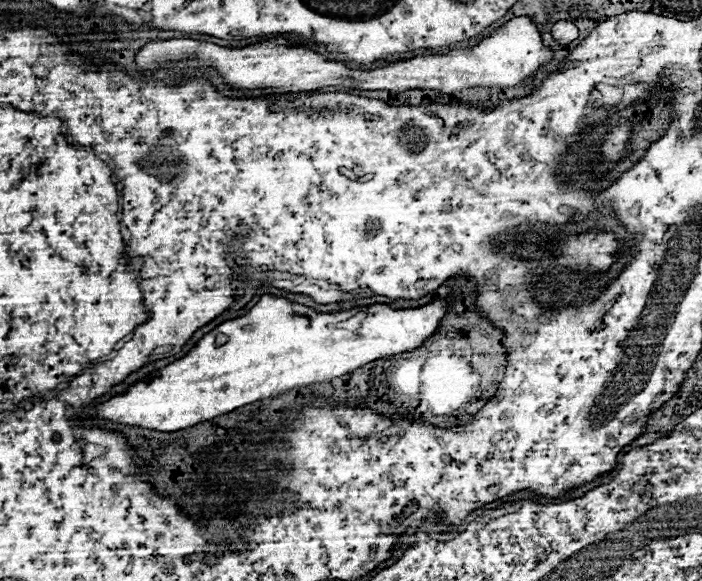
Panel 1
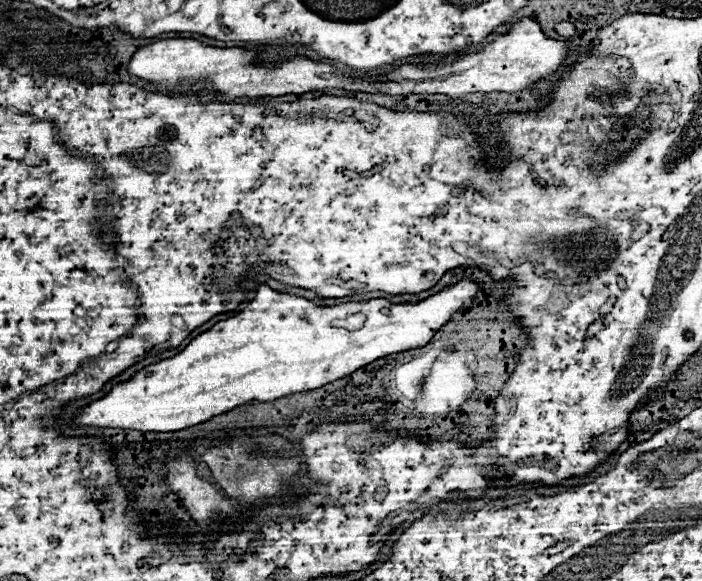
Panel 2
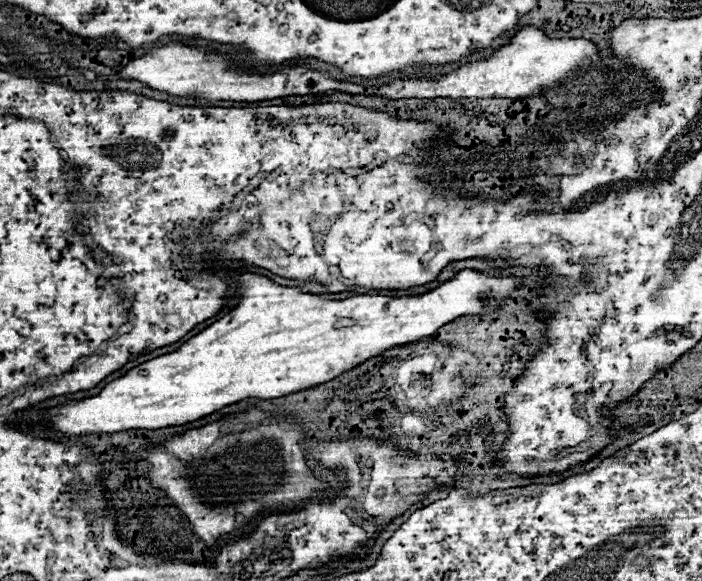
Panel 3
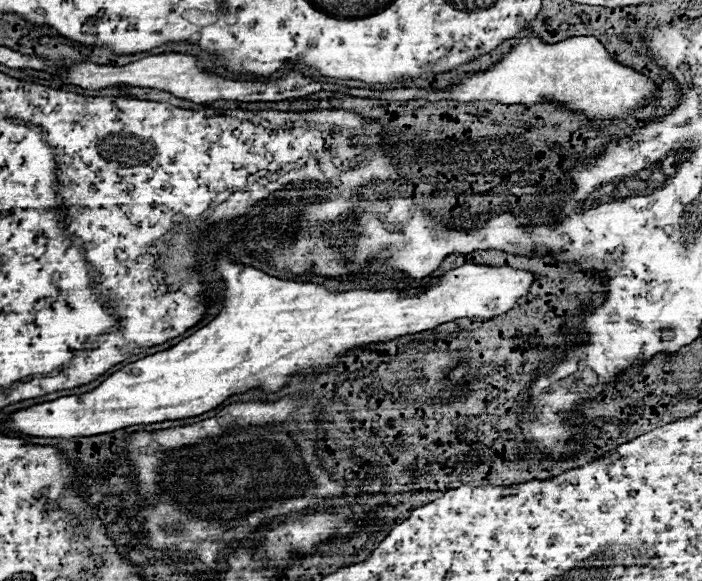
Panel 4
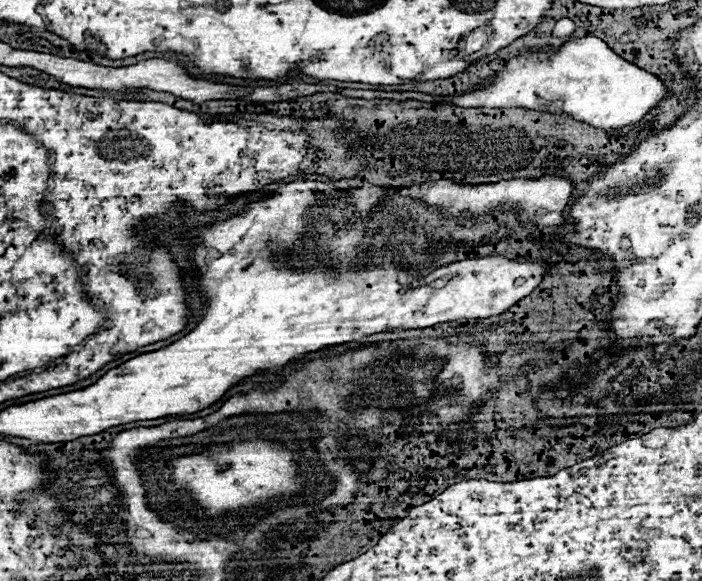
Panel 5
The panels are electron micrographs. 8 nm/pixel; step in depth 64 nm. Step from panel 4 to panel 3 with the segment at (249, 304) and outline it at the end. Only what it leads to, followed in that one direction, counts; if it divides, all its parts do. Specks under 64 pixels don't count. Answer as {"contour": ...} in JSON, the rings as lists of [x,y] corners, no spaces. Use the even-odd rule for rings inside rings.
{"contour":[[[464,268],[454,278],[438,286],[436,292],[428,292],[422,296],[392,298],[382,294],[354,294],[344,300],[328,300],[326,294],[310,294],[310,292],[302,292],[302,288],[280,286],[276,282],[272,284],[272,280],[258,274],[238,276],[238,272],[230,272],[230,276],[240,296],[238,296],[238,306],[234,306],[224,318],[216,320],[212,326],[204,328],[202,332],[186,340],[178,350],[156,356],[148,362],[130,368],[124,376],[108,382],[96,396],[88,396],[78,402],[66,400],[58,406],[46,408],[38,424],[44,426],[46,432],[60,432],[68,436],[82,436],[92,432],[112,434],[112,432],[136,430],[136,428],[164,428],[164,426],[186,424],[250,396],[256,398],[286,396],[290,392],[298,392],[328,382],[338,374],[360,364],[360,360],[368,360],[380,354],[382,350],[410,344],[424,336],[432,336],[440,326],[460,316],[488,314],[500,308],[508,298],[512,298],[512,294],[518,288],[524,286],[522,284],[524,278],[518,278],[514,274],[494,276],[472,268]],[[340,318],[352,318],[356,320],[356,324],[336,328],[336,322]]]}

